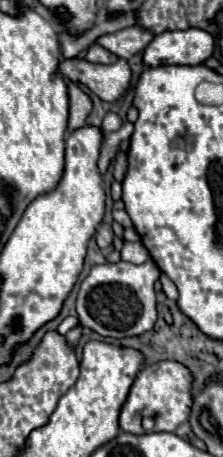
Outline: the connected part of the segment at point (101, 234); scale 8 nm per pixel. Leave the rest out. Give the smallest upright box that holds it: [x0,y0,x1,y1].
[96,224,114,248]

